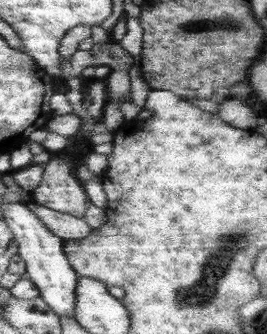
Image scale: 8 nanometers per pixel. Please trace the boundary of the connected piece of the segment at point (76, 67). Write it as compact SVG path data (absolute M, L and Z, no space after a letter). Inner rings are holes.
M108 38L102 44L94 44L92 50L78 50L70 62L63 61L62 81L68 77L79 77L88 66L108 66L111 71L130 72L136 60L120 43Z

